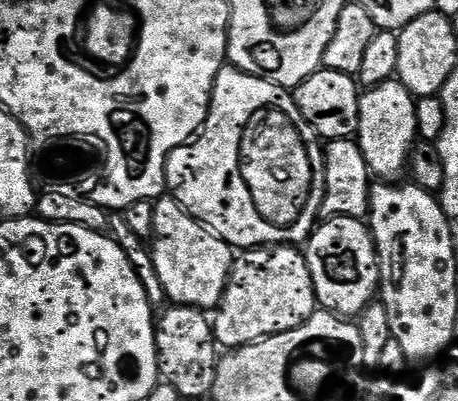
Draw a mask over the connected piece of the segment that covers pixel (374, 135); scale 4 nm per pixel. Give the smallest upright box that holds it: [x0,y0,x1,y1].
[355,78,419,178]

